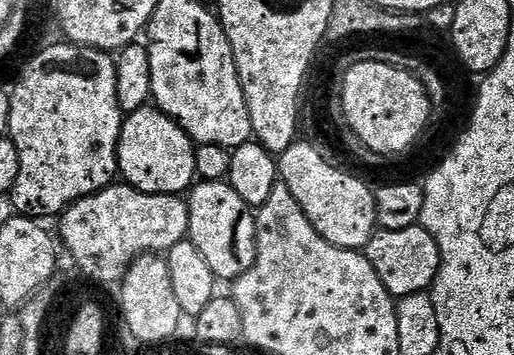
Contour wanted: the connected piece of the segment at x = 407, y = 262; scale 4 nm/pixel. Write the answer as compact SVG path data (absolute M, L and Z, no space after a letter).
M423 226L377 231L367 246L366 255L389 292L397 298L428 292L440 275L440 247L436 237Z

